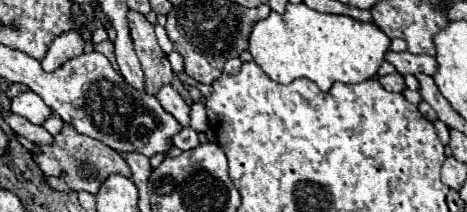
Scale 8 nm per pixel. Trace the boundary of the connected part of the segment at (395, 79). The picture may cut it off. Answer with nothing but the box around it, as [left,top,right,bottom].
[378,73,406,93]

